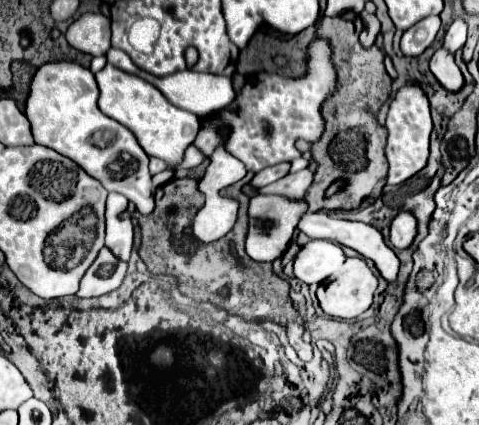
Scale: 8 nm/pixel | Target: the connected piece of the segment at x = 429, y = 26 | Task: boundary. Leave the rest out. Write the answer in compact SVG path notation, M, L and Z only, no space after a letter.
M428 16L408 28L402 36L400 48L406 56L420 56L436 38L440 30L440 16Z

